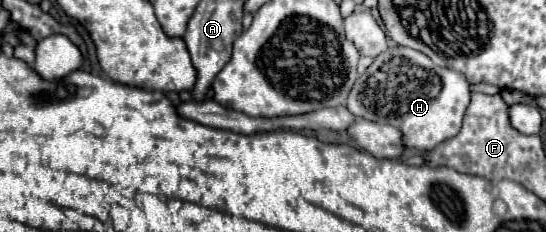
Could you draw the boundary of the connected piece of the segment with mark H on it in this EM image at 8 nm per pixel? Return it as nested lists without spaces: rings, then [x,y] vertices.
[[[404,46],[388,48],[386,52],[376,56],[374,64],[356,80],[356,88],[352,88],[348,96],[348,110],[354,116],[400,128],[404,134],[404,144],[408,148],[418,148],[418,150],[432,150],[440,142],[456,136],[462,128],[462,118],[464,118],[468,104],[470,104],[470,82],[466,80],[462,72],[436,66],[422,52],[404,48]]]

